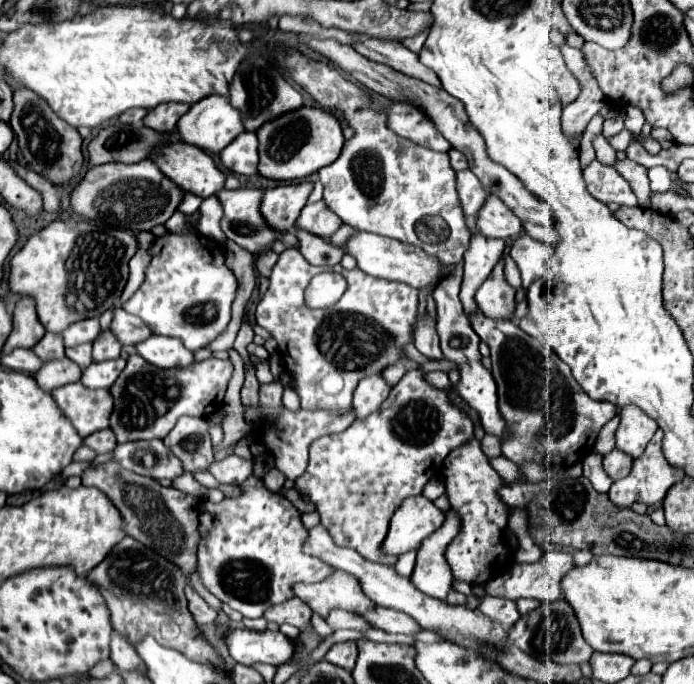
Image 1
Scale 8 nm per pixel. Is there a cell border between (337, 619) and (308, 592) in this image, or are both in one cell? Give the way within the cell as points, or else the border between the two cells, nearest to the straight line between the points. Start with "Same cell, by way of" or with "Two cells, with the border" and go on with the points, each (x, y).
Two cells, with the border (325, 618), (326, 615), (330, 612), (330, 609), (333, 608), (343, 609), (344, 611), (349, 611), (355, 614), (361, 614)

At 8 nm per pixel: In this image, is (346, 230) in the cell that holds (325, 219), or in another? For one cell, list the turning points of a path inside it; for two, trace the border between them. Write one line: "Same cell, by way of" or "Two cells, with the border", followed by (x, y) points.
Two cells, with the border (324, 239), (327, 236), (333, 235), (343, 223)

